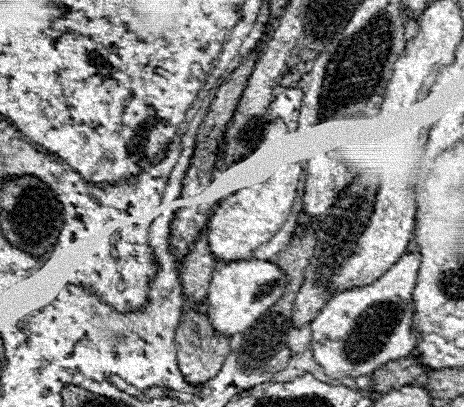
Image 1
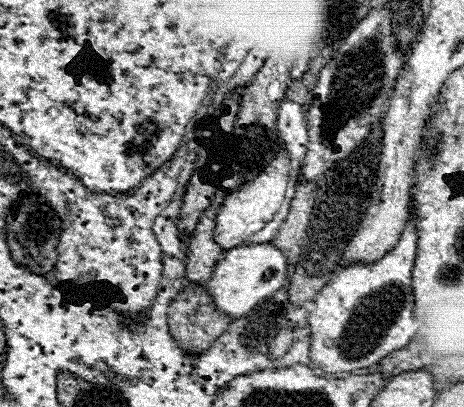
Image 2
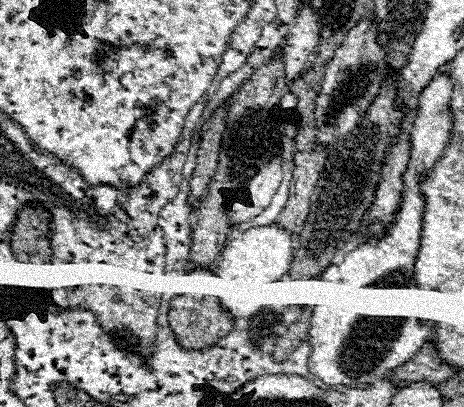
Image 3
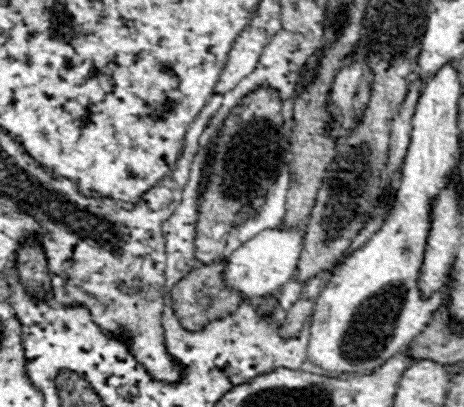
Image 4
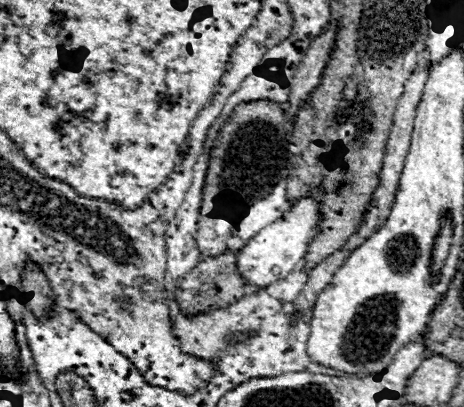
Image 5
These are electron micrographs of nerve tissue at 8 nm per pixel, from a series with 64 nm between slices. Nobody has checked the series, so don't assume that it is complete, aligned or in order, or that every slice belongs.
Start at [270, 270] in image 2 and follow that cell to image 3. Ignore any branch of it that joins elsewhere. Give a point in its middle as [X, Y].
[247, 265]

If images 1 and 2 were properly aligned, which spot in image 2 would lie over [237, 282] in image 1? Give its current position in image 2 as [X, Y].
[233, 275]

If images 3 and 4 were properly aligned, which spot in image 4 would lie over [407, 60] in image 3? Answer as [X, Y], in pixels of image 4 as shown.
[407, 71]

